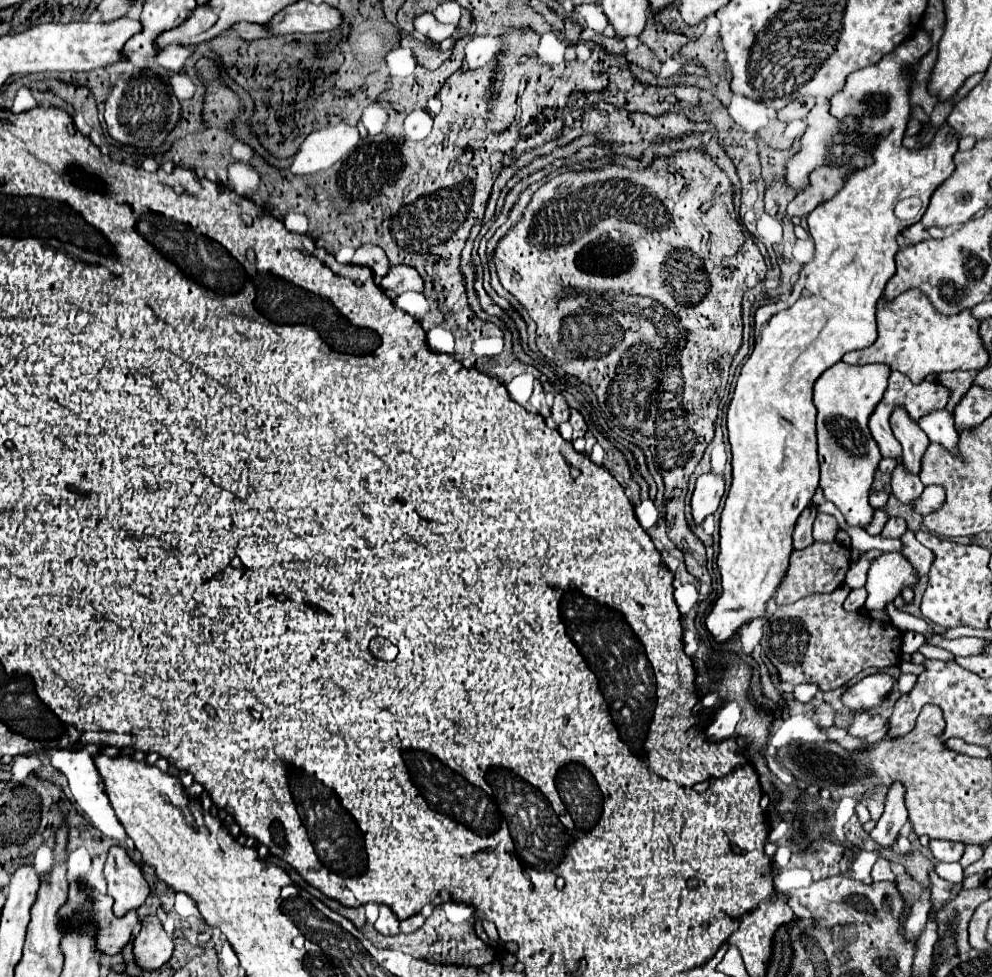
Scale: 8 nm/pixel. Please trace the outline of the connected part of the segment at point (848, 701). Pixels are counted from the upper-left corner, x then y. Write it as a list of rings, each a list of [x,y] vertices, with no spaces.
[[[877,673],[875,677],[867,675],[865,679],[857,681],[855,685],[843,691],[841,703],[851,711],[865,711],[865,709],[879,707],[887,699],[893,683],[895,679],[885,673]]]

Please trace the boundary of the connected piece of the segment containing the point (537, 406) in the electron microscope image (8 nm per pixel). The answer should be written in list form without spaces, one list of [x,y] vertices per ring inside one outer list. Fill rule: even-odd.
[[[538,380],[535,381],[534,390],[529,403],[535,413],[539,413],[539,415],[545,417],[545,419],[549,417],[549,409],[547,409],[547,405],[545,405],[545,392]]]

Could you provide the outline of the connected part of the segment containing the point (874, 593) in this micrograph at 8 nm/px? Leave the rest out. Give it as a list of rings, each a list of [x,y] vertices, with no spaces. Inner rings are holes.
[[[885,553],[871,561],[867,573],[867,601],[869,611],[885,609],[885,601],[893,601],[901,593],[901,587],[915,587],[917,577],[911,563],[901,553]]]

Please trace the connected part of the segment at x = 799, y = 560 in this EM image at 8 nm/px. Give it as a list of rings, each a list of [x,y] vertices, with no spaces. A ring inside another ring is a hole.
[[[833,541],[833,543],[813,543],[807,549],[793,551],[791,565],[785,575],[785,581],[781,583],[777,591],[777,605],[789,605],[795,603],[801,597],[807,597],[811,593],[833,593],[837,587],[843,585],[845,575],[851,565],[851,551],[849,547]]]

